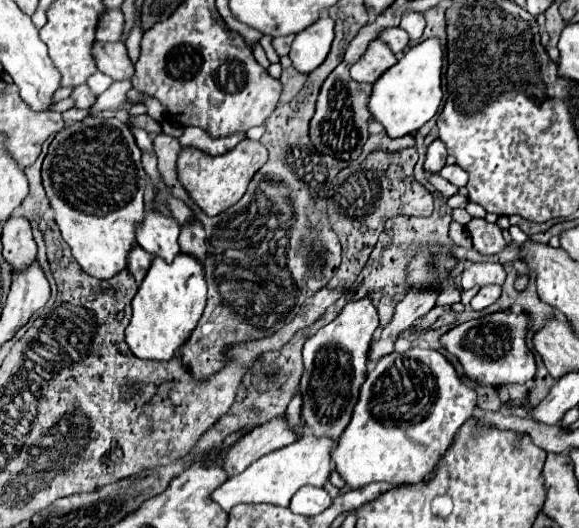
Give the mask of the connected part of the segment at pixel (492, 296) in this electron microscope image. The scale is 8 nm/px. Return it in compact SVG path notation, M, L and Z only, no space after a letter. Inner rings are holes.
M493 284L493 286L483 286L483 288L477 292L477 296L471 300L471 308L473 308L473 310L483 310L483 308L491 306L499 296L501 296L501 286L497 286L497 284Z

